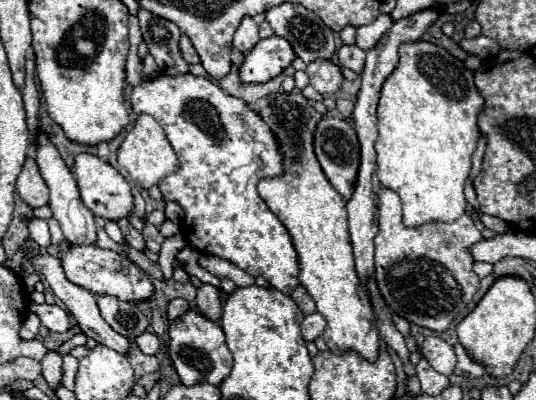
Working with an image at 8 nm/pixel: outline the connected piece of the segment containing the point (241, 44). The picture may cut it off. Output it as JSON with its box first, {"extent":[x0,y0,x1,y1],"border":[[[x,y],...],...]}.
{"extent":[232,16,260,52],"border":[[[246,16],[246,18],[240,22],[240,26],[238,26],[236,34],[234,34],[232,44],[234,44],[234,48],[238,48],[240,52],[248,52],[248,50],[252,50],[252,48],[256,46],[258,40],[260,40],[260,36],[258,36],[258,24],[256,24],[250,16]]]}

